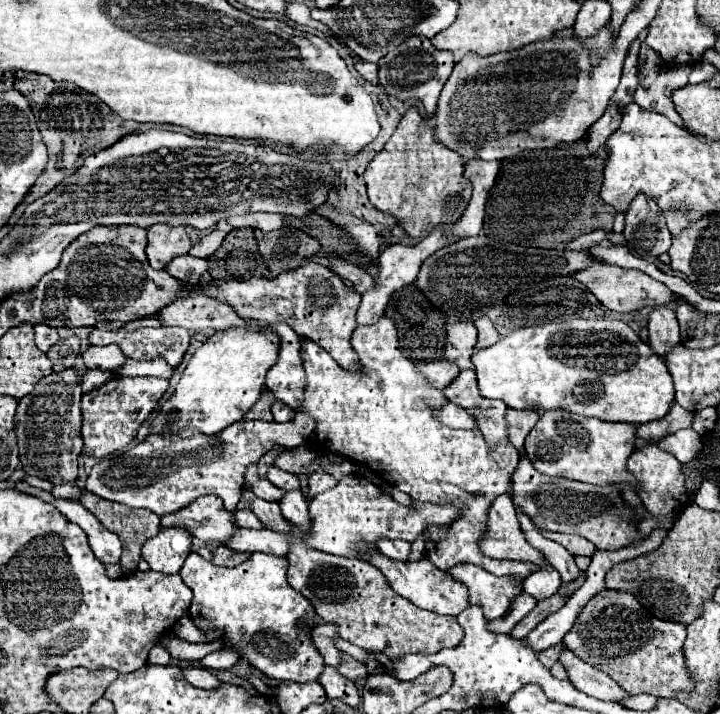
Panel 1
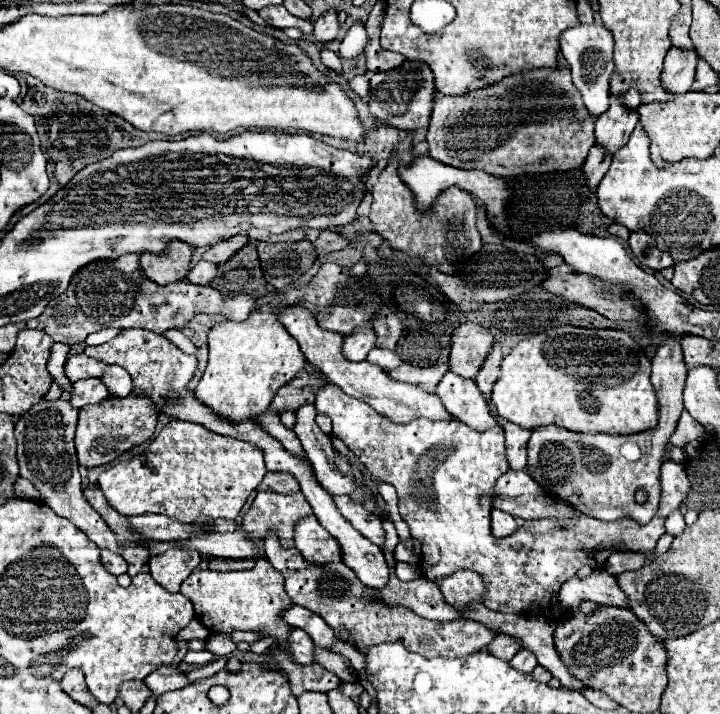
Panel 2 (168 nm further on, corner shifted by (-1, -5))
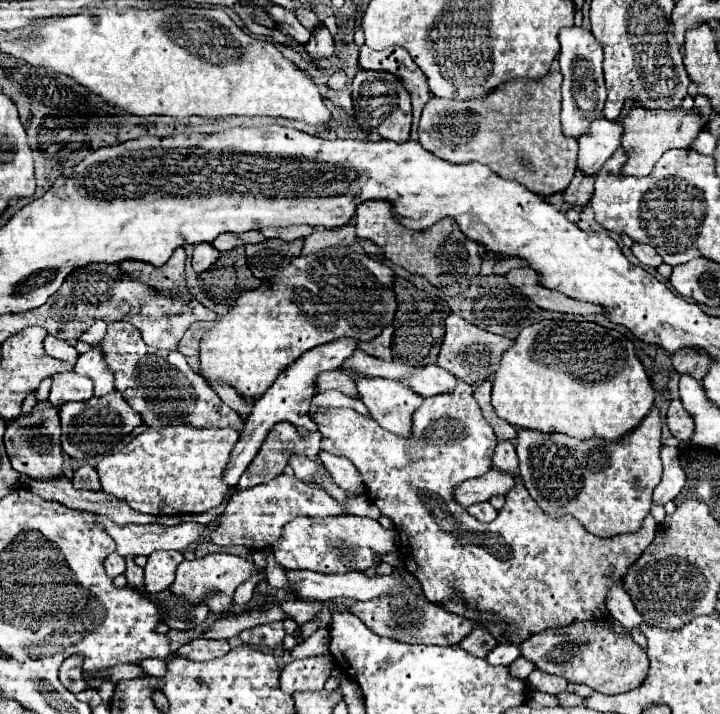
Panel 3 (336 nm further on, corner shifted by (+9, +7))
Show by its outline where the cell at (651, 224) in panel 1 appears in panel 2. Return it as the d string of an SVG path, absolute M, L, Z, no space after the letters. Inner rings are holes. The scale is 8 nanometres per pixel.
M643 230L631 232L629 246L631 246L631 252L635 254L635 258L639 260L639 264L643 264L647 268L663 270L663 268L667 268L667 266L673 264L671 254L659 250L657 244L655 244L655 240L651 238L651 234L647 234Z

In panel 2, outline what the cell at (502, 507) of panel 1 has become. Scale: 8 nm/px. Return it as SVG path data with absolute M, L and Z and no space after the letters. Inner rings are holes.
M493 508L493 512L491 512L491 532L493 532L495 538L511 536L517 528L519 526L517 526L517 522L515 522L515 518L511 514Z

